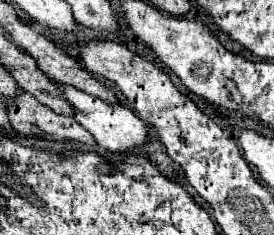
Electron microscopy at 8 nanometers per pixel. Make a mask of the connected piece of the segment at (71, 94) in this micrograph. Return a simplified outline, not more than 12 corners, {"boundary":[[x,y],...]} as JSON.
{"boundary":[[52,83],[100,149],[130,153],[144,125],[128,107]]}

